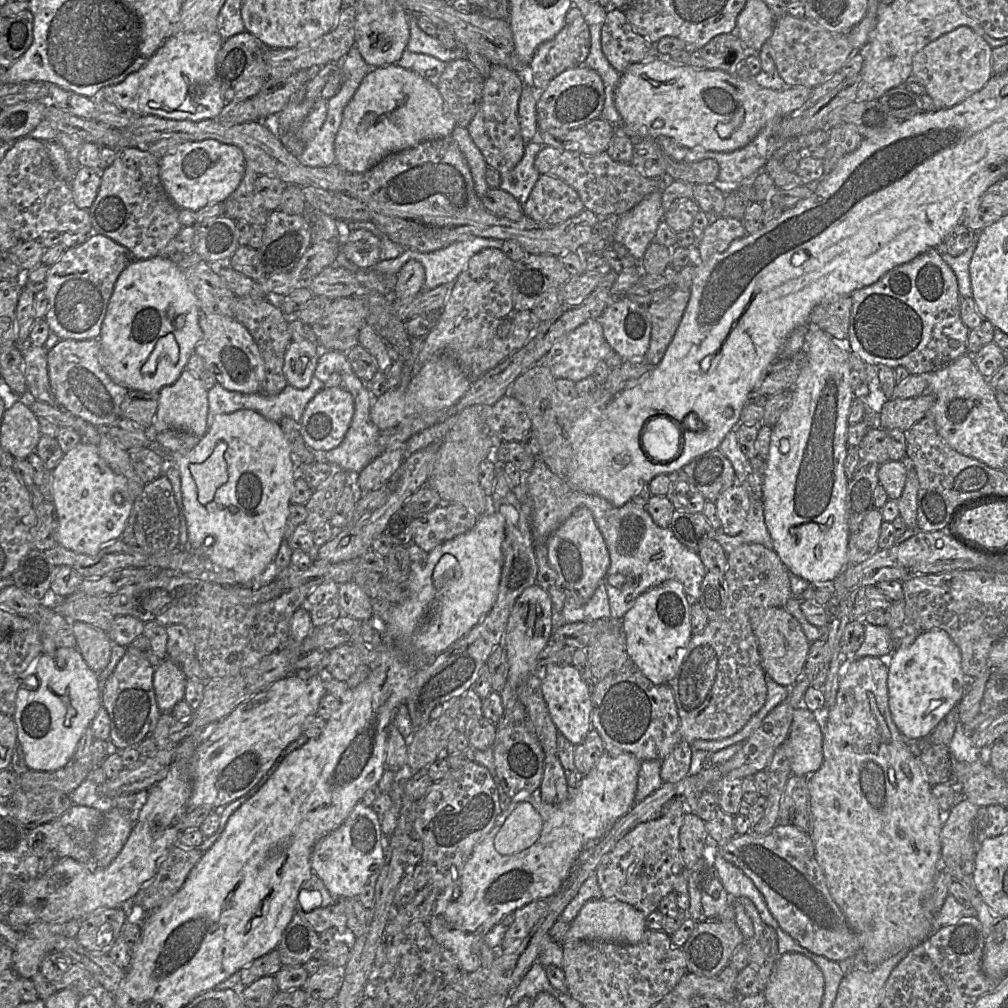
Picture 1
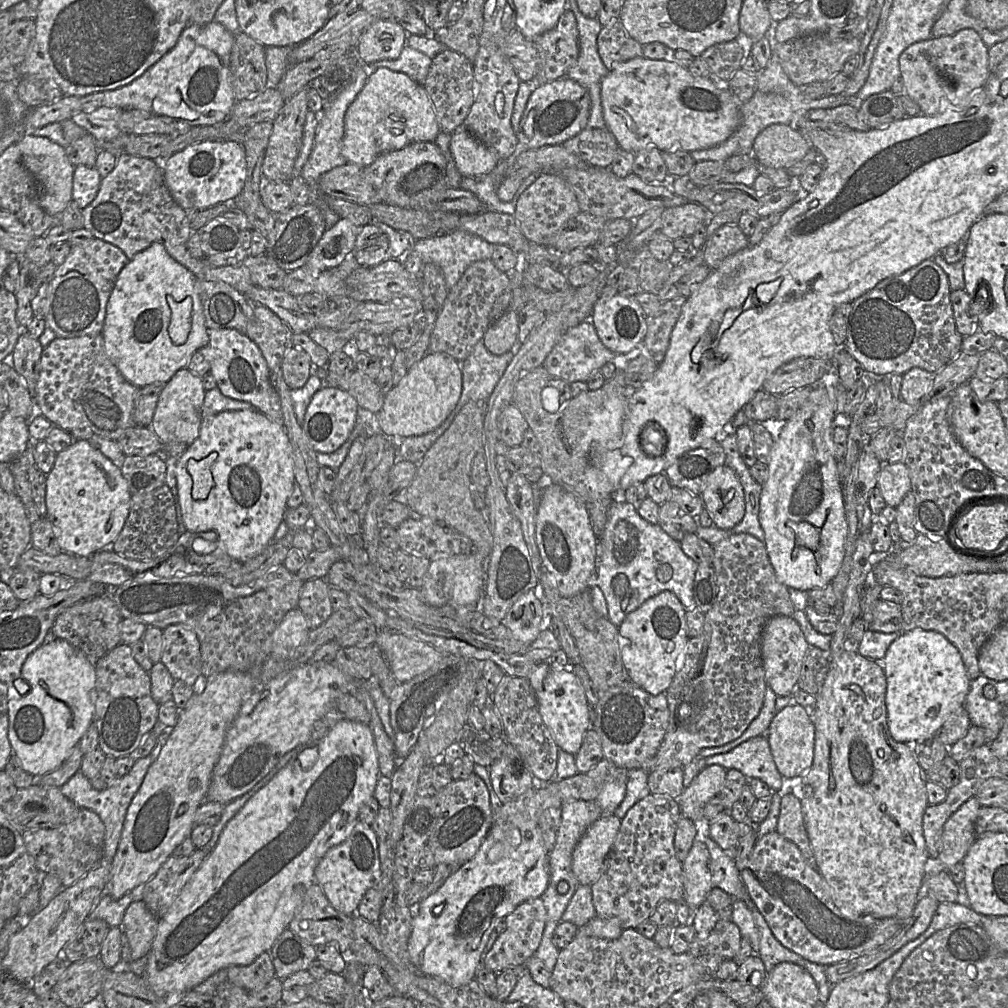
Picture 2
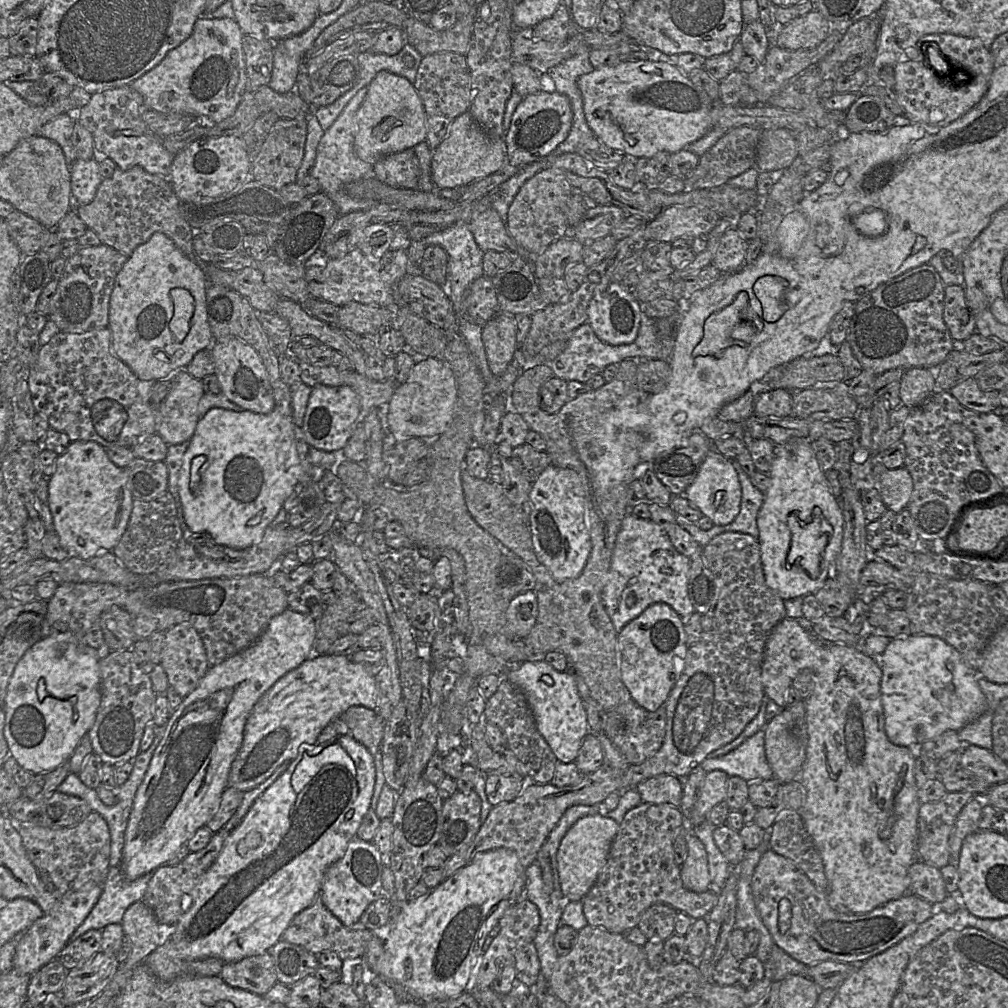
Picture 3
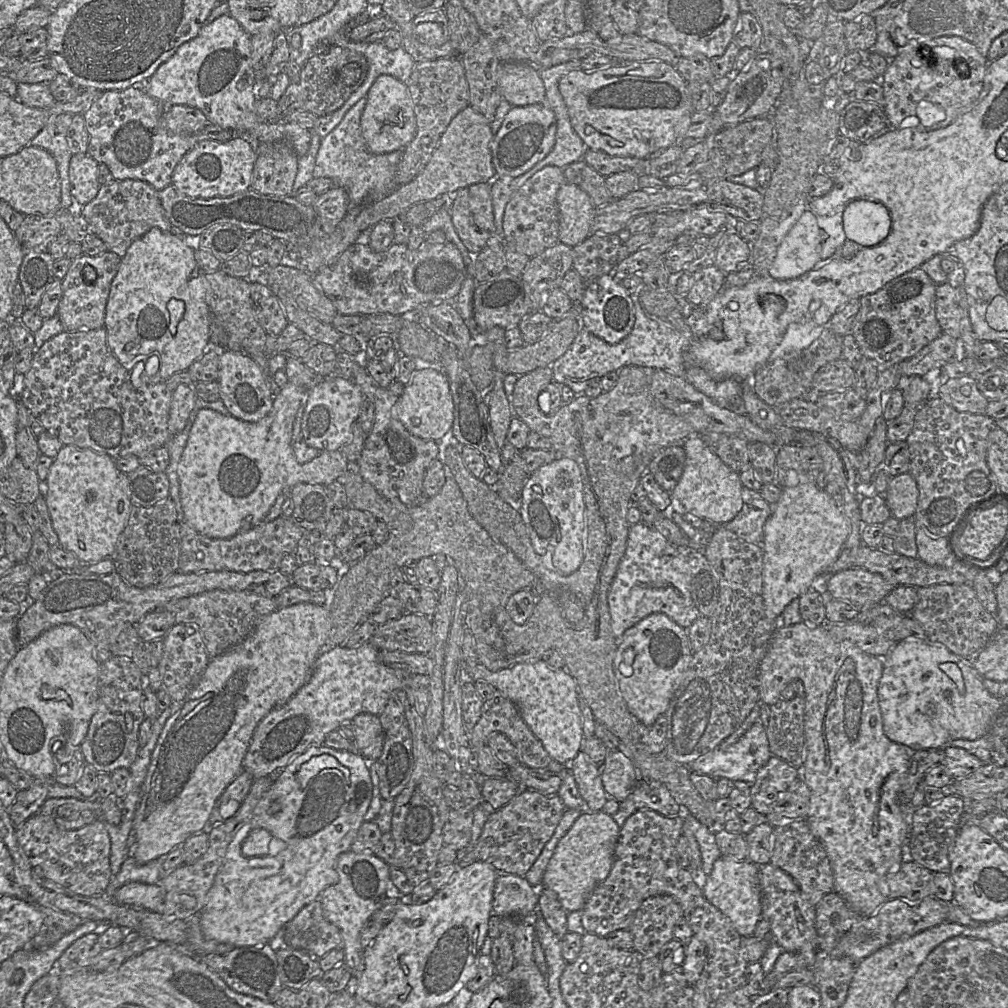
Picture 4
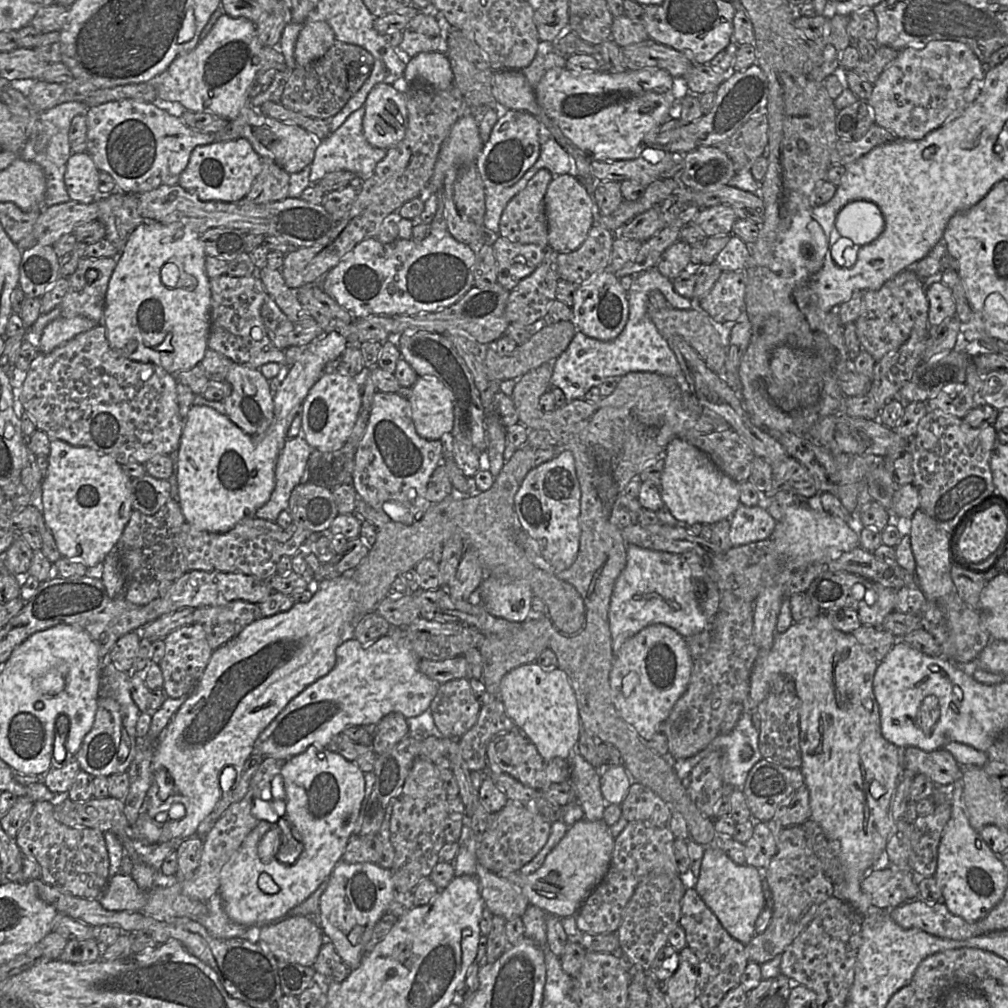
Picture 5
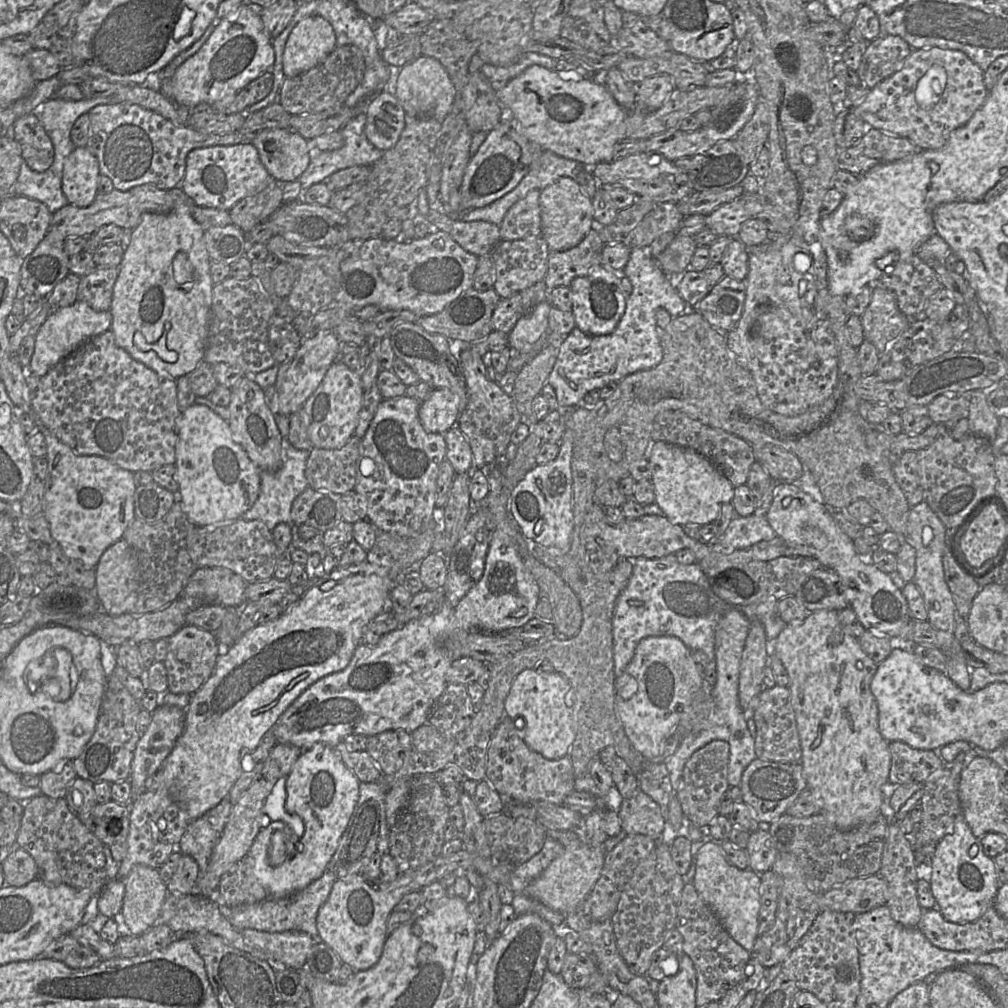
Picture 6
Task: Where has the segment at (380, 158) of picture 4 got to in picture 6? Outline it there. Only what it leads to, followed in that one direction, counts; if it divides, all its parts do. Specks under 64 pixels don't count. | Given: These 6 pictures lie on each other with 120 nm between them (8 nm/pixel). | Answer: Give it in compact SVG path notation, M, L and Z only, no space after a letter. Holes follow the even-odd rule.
M365 112L351 119L340 129L345 138L344 146L337 150L321 151L311 159L298 179L303 191L316 183L325 182L339 170L356 165L371 167L381 158L383 151L373 146L365 135L366 120Z

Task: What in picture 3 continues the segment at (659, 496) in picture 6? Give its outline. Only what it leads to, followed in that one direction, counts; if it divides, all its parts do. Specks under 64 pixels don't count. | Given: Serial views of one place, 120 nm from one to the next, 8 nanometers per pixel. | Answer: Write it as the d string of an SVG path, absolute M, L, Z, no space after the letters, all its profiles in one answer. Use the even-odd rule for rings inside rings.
M713 445L703 461L699 473L685 492L685 497L716 526L724 526L734 521L741 509L742 489L733 463Z

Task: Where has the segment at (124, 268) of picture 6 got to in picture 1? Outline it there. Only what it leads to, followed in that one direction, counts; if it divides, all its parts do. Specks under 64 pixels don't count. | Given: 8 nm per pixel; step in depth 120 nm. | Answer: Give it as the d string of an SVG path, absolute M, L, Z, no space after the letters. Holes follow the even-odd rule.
M159 255L144 260L133 260L119 275L114 285L114 290L109 299L105 317L102 322L99 343L99 361L111 380L128 390L139 390L145 393L158 393L163 387L173 384L178 380L182 371L186 369L189 358L195 353L196 346L203 339L203 331L199 325L201 310L199 302L192 292L185 271L175 265L168 257ZM172 309L175 316L185 315L185 325L176 329L173 319L167 314ZM173 333L179 345L179 357L176 363L172 363L164 356L157 360L157 367L153 374L144 375L142 366L148 360L157 341Z

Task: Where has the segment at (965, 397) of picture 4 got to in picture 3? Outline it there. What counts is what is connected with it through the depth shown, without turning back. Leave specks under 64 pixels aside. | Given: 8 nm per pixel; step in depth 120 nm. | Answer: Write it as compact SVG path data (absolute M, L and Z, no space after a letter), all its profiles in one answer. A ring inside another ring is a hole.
M968 378L949 390L958 402L969 410L978 413L996 412L999 414L999 391L982 391L975 378Z

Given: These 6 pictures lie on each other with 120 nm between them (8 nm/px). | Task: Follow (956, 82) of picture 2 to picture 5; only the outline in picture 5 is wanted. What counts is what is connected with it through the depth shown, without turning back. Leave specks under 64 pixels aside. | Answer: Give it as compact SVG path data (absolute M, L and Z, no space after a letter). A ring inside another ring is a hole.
M933 40L922 48L905 48L899 51L898 56L893 60L880 74L876 82L873 84L873 90L871 96L867 100L867 103L872 107L874 112L874 122L876 125L889 130L896 138L917 141L923 139L930 132L938 129L946 123L948 117L957 109L966 109L968 103L964 99L964 91L971 84L971 81L976 80L978 82L979 89L983 87L985 79L986 65L982 64L972 49L961 42L952 40Z

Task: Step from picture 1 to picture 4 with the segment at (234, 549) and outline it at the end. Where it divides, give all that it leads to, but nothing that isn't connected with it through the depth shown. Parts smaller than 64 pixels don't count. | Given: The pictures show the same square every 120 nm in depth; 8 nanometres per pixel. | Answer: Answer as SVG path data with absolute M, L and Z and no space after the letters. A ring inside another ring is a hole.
M289 381L274 395L270 412L257 422L223 415L209 408L202 408L197 412L178 465L181 507L185 522L192 529L209 538L231 538L264 521L277 497L290 491L295 485L327 486L336 480L342 481L348 471L358 470L357 462L349 462L342 451L320 452L308 463L297 462L293 450L293 426L303 400L303 392L304 390ZM247 516L252 517L252 525L246 523Z

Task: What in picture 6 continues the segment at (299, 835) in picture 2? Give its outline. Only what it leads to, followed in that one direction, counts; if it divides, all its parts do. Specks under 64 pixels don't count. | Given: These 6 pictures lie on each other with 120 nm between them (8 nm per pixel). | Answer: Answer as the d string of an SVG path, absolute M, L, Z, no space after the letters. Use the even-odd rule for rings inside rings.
M318 742L304 750L286 777L285 784L285 810L291 815L299 816L304 824L304 833L296 847L297 853L288 857L281 865L271 866L268 863L271 836L276 830L284 831L285 825L281 821L262 825L248 854L243 858L247 890L255 883L255 879L258 879L258 883L267 893L266 899L278 900L305 889L319 879L335 854L349 824L359 799L359 783L336 749Z

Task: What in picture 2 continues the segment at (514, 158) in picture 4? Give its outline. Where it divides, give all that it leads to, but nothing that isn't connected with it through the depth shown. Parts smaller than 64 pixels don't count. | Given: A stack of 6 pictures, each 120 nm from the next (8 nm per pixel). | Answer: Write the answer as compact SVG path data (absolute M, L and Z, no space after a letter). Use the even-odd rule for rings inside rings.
M563 77L535 88L522 115L518 141L527 149L562 145L586 128L590 110L588 91L574 80Z

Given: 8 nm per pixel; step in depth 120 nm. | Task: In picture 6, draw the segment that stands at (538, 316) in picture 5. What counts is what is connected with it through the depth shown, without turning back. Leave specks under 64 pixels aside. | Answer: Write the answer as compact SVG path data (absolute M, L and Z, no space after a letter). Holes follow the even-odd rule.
M544 280L511 297L501 298L492 317L494 331L509 334L521 317L528 314L539 303L547 300L549 300L549 292Z

